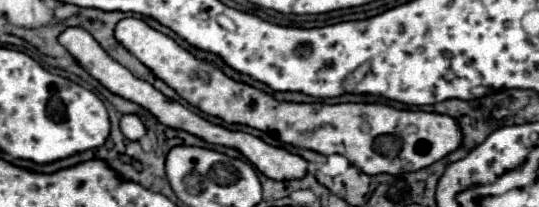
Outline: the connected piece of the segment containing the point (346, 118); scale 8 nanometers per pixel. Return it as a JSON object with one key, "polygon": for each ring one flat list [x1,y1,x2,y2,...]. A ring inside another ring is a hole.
{"polygon":[[140,18,120,20,116,24,116,40,126,50,130,50,144,66,148,66,158,78,162,78,170,88,174,88,186,102,200,108,202,112,206,112,210,116,218,116,218,118,222,118,224,122,230,122,230,124,244,124,244,126,252,126,252,128,258,128,258,130,264,130,264,132,276,132,280,136,280,140,286,142,286,144,316,150,316,152,326,154,326,156,340,154,340,156,348,158,350,164,354,164,356,168,360,168,366,174,416,172,416,170,422,170,422,168,438,162,440,158,454,152,462,144,462,132,460,132,458,122,454,122,454,118,450,118,446,114,422,112,422,110,398,110,394,106,378,104,378,102,372,102,372,104,366,104,366,102,346,102,346,104,280,102,274,96,270,96,270,94,266,94,266,92,262,92,254,86,248,86,248,84,242,84,242,82,236,82,236,80,228,78,212,62,198,60,188,50,178,46,172,38,168,38,166,34,150,28],[204,76,210,76,210,84,202,82]]}

